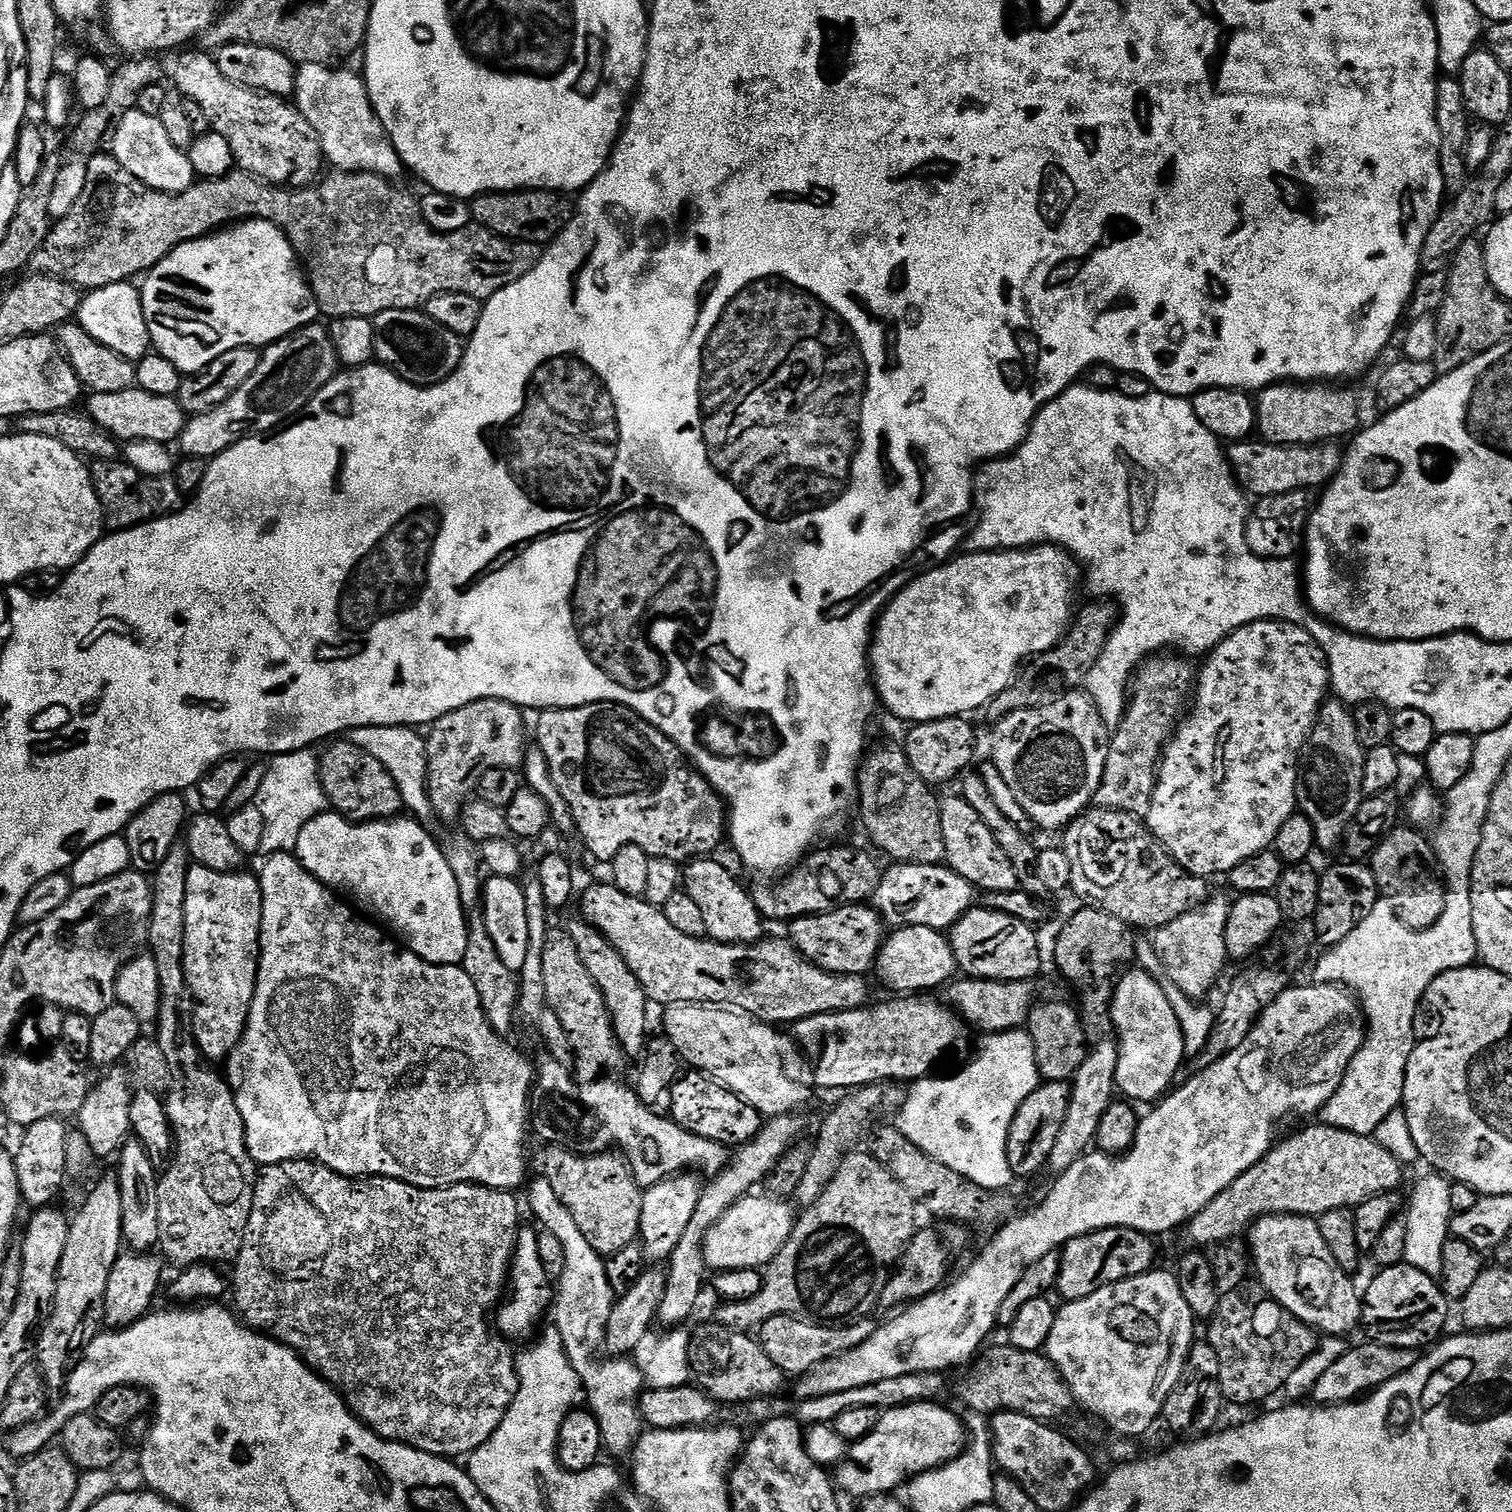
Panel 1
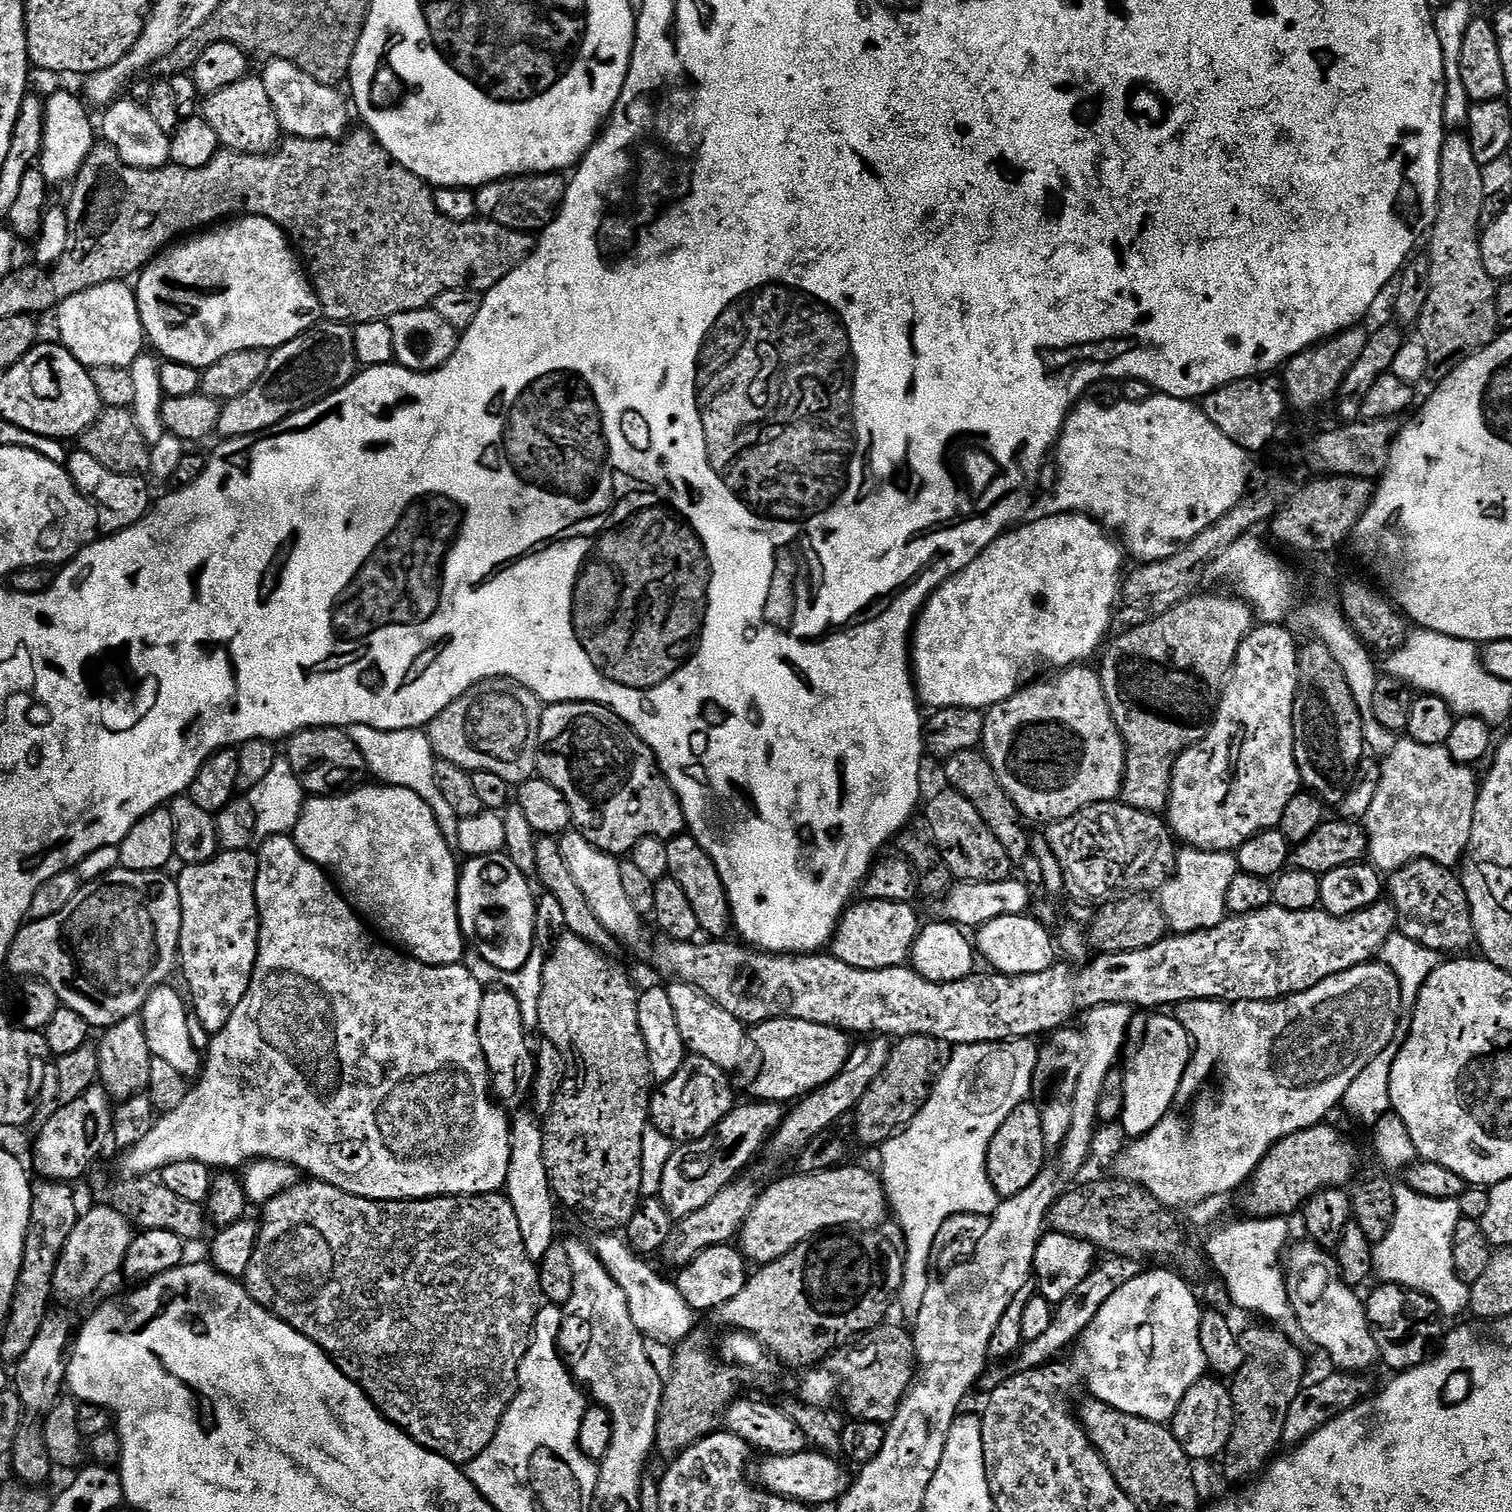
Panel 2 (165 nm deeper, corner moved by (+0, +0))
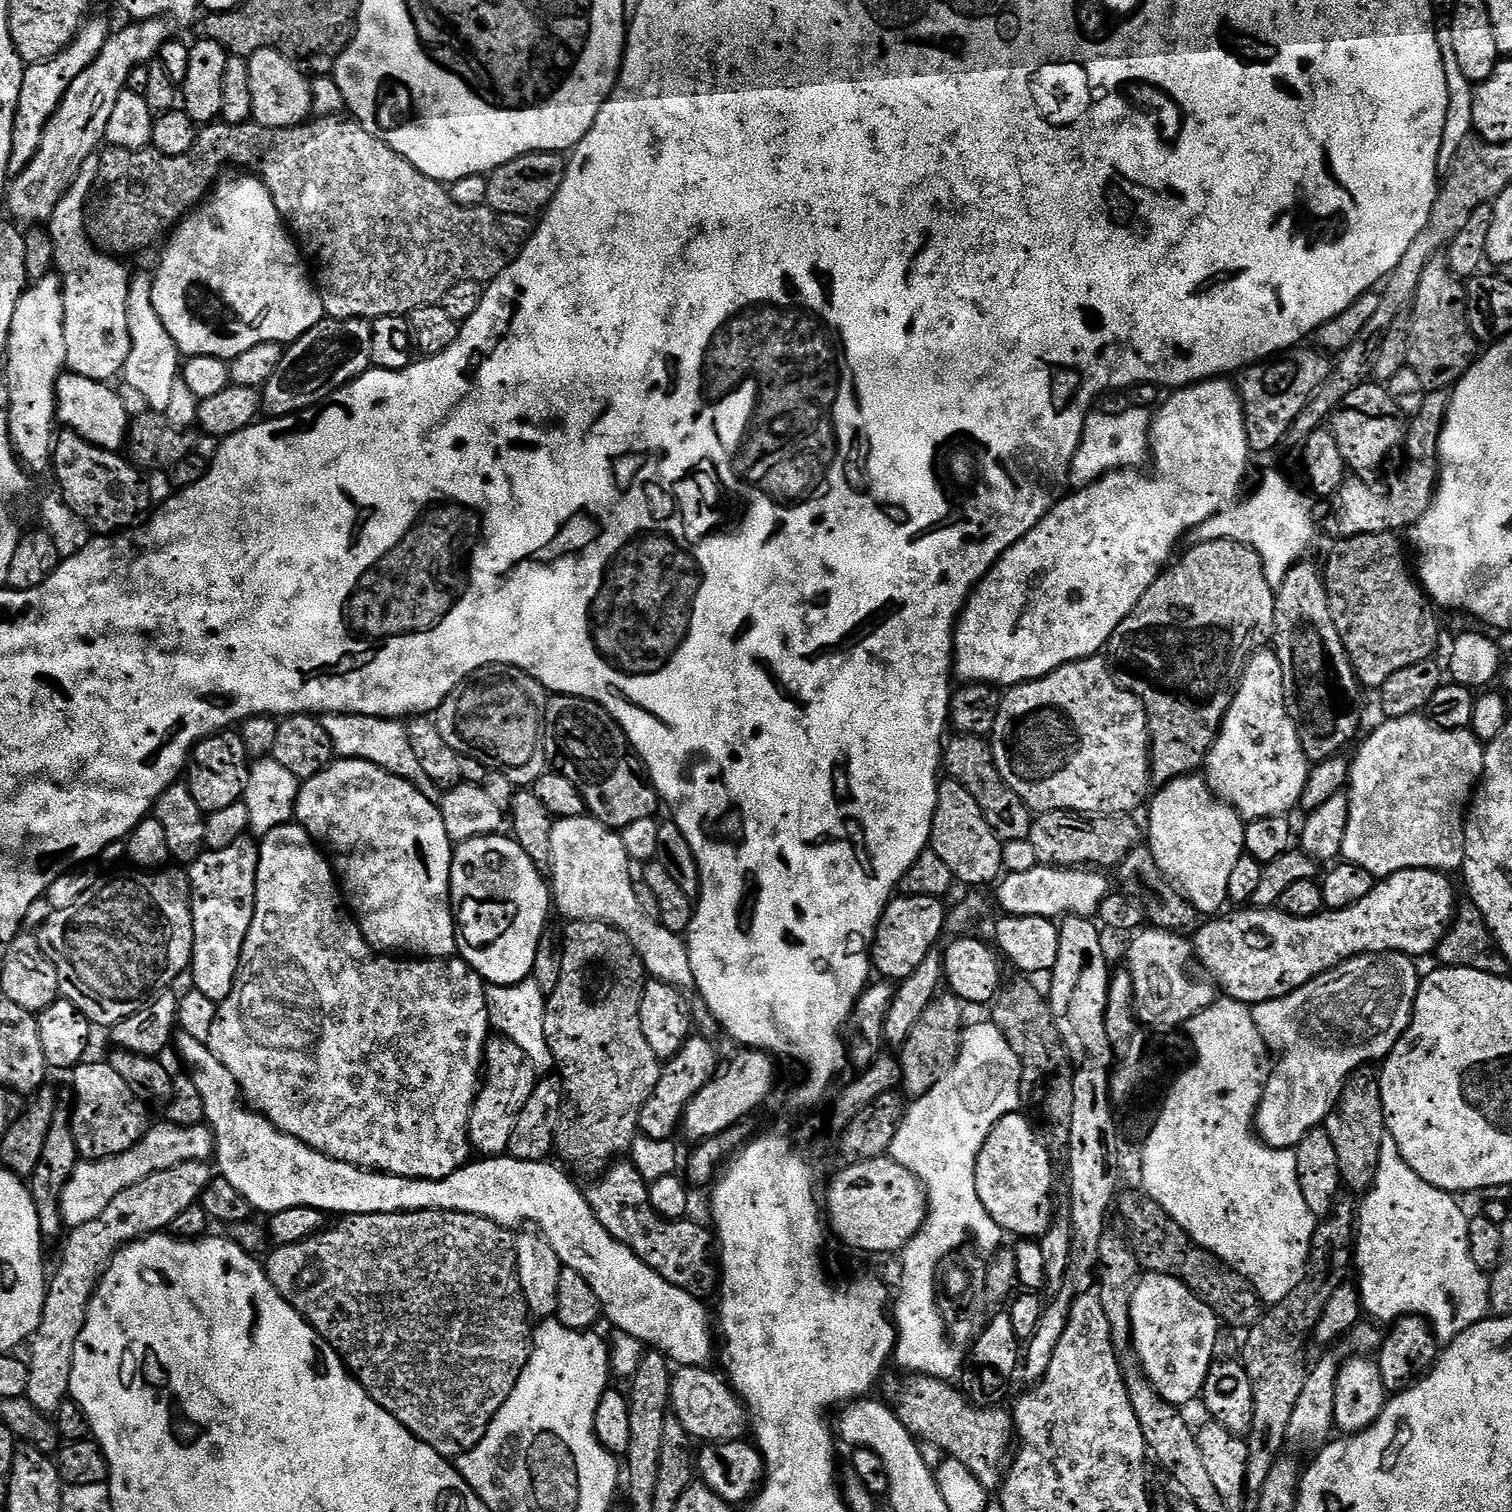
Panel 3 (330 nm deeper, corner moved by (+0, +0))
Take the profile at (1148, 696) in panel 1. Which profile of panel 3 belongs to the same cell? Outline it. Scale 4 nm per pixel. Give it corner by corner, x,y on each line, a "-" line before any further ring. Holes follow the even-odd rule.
1223,538
1208,540
1205,544
1196,544
1176,565
1165,567
1164,571
1142,594
1142,598
1134,606
1134,610
1114,630
1114,634
1108,640
1106,649
1107,659
1114,669
1116,681
1128,692
1133,692
1142,702
1142,706
1148,715
1148,743
1150,745
1150,763
1152,766
1152,783
1156,786
1168,784
1179,776
1191,776
1197,770
1205,767
1208,752
1212,743
1220,734
1220,726
1224,722
1224,716
1230,710
1233,698
1236,697
1236,688
1240,685
1240,679
1244,676
1244,667
1248,659
1265,647
1264,644
1273,639
1276,627
1274,626
1274,610
1276,609
1276,594
1263,574
1262,558
1250,546
1242,545
1238,541
1230,541

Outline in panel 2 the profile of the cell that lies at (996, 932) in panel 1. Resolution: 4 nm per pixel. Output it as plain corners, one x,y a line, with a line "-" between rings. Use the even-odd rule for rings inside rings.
1032,914
1003,916
980,925
974,936
974,948
979,955
980,952
984,955
989,964
985,965
1001,976
1042,974
1042,970
1050,970
1058,960
1058,944
1053,933

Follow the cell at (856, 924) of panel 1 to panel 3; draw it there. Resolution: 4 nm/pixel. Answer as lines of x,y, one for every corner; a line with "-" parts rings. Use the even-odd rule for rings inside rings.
897,895
886,906
886,910
882,914
882,918
876,927
876,937
872,939
870,949
870,959
873,969
883,979
889,982
899,982
910,978
910,974
914,974
914,970
918,970
918,966
926,958
926,954
930,954
937,947
936,943
943,937
946,932
946,904
944,900
938,898
926,898
925,896
905,896

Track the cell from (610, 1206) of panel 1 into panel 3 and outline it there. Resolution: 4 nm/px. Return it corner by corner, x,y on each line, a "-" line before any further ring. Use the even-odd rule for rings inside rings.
573,920
567,927
562,932
562,978
558,978
558,986
547,997
545,1006
546,1041
553,1051
558,1075
564,1081
564,1108
556,1127
554,1152
573,1173
595,1178
632,1147
642,1106
646,1106
646,1098
652,1096
660,1081
662,1061
650,1050
646,1034
642,1034
640,1007
646,973
638,950
630,946
626,934
601,920

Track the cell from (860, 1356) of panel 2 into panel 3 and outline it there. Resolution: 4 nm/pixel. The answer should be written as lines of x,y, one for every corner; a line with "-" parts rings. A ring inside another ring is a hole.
908,1374
903,1378
904,1381
892,1380
883,1385
902,1426
910,1430
917,1441
932,1444
945,1457
962,1462
962,1466
966,1466
966,1470
970,1470
970,1474
974,1474
984,1488
999,1489
1014,1444
1011,1411
1004,1406
976,1407
955,1383
933,1376

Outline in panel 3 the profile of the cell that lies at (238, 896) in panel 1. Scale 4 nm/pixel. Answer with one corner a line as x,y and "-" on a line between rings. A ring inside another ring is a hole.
245,838
234,842
234,846
226,846
226,850
201,852
199,858
186,868
194,922
191,987
217,1002
227,998
234,986
242,946
254,918
259,857
259,843

